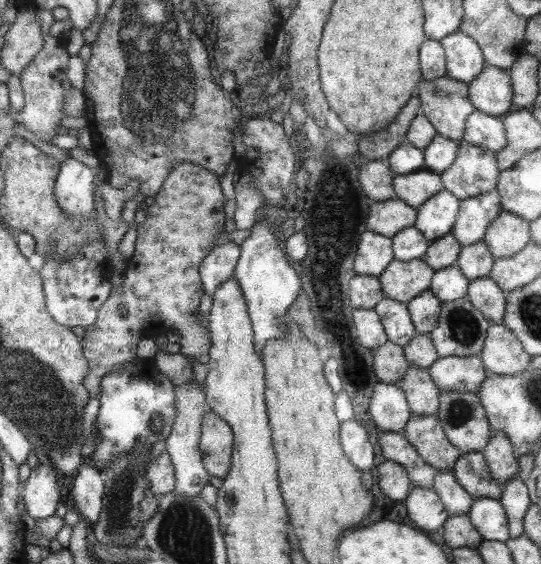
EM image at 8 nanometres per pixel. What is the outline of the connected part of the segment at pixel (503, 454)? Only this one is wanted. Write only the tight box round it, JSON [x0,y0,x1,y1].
[483,431,520,484]

